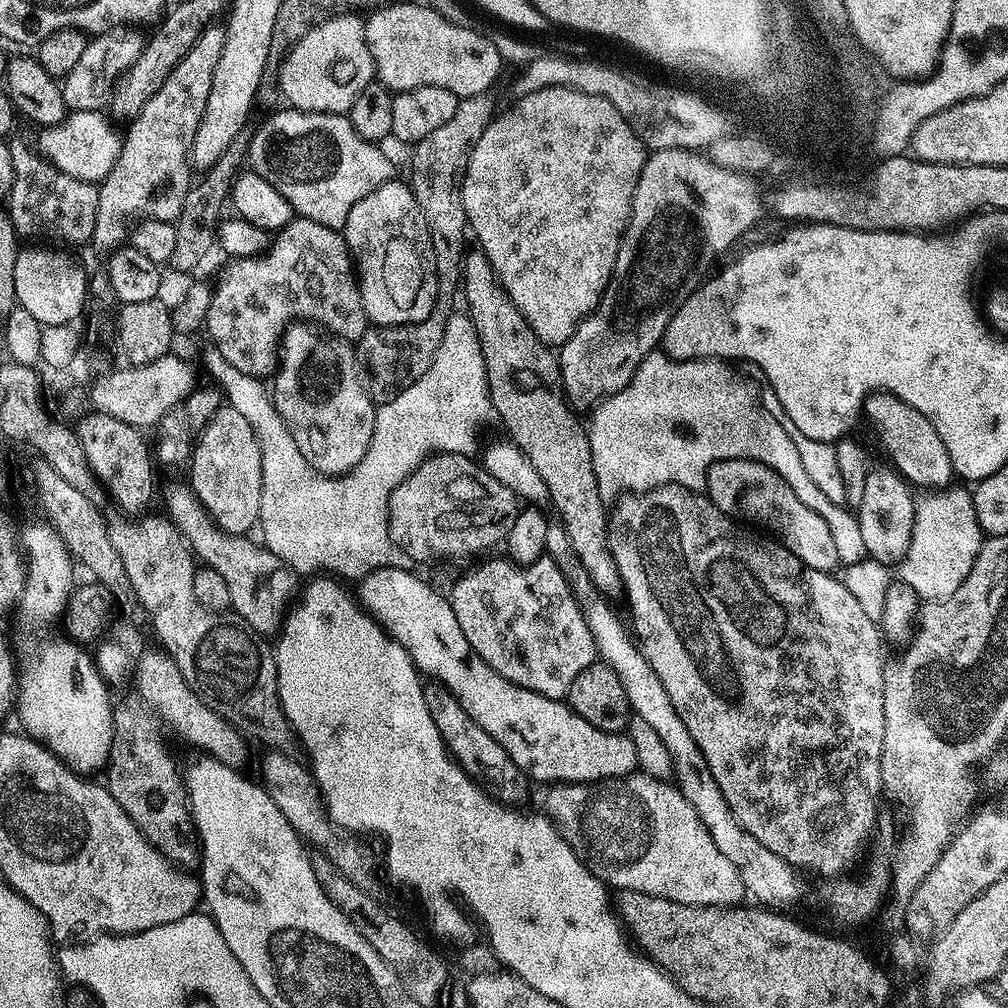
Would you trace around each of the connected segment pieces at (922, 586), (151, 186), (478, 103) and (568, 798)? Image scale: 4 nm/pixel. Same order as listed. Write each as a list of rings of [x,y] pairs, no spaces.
[[[956,487],[925,491],[924,497],[914,504],[910,550],[900,561],[898,571],[899,579],[909,584],[924,602],[950,598],[964,584],[986,539],[976,521],[971,491]]]
[[[209,26],[190,46],[186,58],[174,66],[172,73],[162,82],[158,94],[142,106],[142,110],[127,125],[128,133],[122,136],[120,153],[114,162],[112,169],[99,181],[98,210],[94,222],[94,234],[91,238],[93,245],[100,248],[113,249],[125,239],[124,219],[127,216],[135,218],[147,218],[149,220],[166,220],[175,222],[180,218],[182,202],[186,202],[186,194],[190,187],[188,172],[190,173],[190,157],[194,134],[198,130],[198,122],[202,122],[202,110],[206,110],[206,98],[210,98],[210,82],[214,82],[214,66],[218,66],[218,58],[222,58],[222,46],[224,45],[224,28]]]
[[[488,94],[463,97],[458,110],[454,110],[454,118],[450,118],[450,122],[445,122],[443,126],[438,126],[438,130],[426,134],[426,138],[422,138],[411,149],[410,187],[430,230],[436,282],[441,293],[452,292],[455,288],[457,291],[462,284],[462,265],[466,255],[464,232],[466,236],[469,231],[468,215],[462,202],[462,186],[470,154],[478,138],[482,138],[482,130],[486,130],[486,126],[498,112],[498,107],[496,108],[490,97]]]
[[[637,770],[630,773],[629,776],[616,776],[613,780],[594,780],[587,784],[556,782],[549,788],[552,789],[544,796],[545,809],[543,808],[543,811],[548,819],[552,821],[552,827],[560,831],[560,837],[568,843],[570,850],[574,852],[576,857],[586,865],[590,870],[590,874],[598,877],[609,889],[641,892],[642,894],[657,896],[658,898],[666,898],[670,902],[678,902],[679,904],[722,904],[725,906],[736,906],[743,901],[740,899],[745,899],[746,893],[742,882],[738,878],[738,870],[734,870],[733,864],[719,852],[718,846],[714,846],[714,838],[710,838],[710,830],[706,830],[706,826],[702,826],[702,818],[698,818],[694,806],[690,806],[690,802],[686,802],[686,798],[680,793],[675,783],[659,780]]]

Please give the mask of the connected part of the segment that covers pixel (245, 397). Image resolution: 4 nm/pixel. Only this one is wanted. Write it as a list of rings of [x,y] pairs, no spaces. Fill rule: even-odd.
[[[453,311],[445,322],[442,342],[434,354],[430,370],[426,370],[422,378],[418,378],[392,399],[377,407],[374,434],[370,438],[370,446],[362,462],[358,462],[358,466],[351,472],[335,478],[317,474],[306,462],[306,458],[302,458],[261,377],[242,374],[242,370],[230,366],[230,362],[222,358],[222,350],[218,350],[218,346],[210,342],[204,342],[201,346],[200,360],[204,363],[205,370],[221,384],[216,383],[226,397],[227,407],[238,410],[238,414],[246,418],[254,438],[258,440],[262,464],[258,528],[259,531],[264,531],[264,547],[280,557],[281,565],[287,566],[297,574],[316,574],[319,573],[316,572],[319,568],[325,568],[328,571],[325,573],[335,574],[340,578],[363,578],[379,568],[395,568],[405,563],[404,552],[392,544],[387,523],[382,522],[382,514],[388,510],[390,494],[405,478],[414,474],[414,470],[418,470],[421,462],[429,456],[453,452],[475,457],[482,448],[480,431],[494,420],[492,400],[488,396],[488,371],[484,365],[482,342],[478,338],[476,323],[472,321],[471,315],[461,312]]]

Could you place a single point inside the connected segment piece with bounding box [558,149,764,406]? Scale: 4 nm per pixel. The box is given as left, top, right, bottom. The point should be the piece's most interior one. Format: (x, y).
(687, 210)

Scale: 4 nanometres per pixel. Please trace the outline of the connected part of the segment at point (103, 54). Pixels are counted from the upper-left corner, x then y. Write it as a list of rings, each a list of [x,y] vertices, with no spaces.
[[[120,26],[89,39],[86,50],[82,50],[82,58],[78,58],[74,70],[70,70],[70,74],[63,77],[62,91],[65,109],[74,112],[99,112],[111,101],[112,88],[119,80],[120,75],[127,68],[132,67],[140,53],[142,36],[140,40],[140,36],[136,32],[139,31]]]

